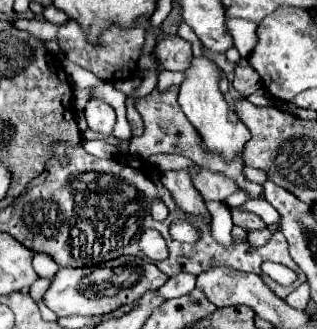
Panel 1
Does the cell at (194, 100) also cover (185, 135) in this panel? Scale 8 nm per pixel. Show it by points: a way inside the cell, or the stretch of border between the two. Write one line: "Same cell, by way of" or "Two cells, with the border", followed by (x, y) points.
Two cells, with the border (180, 85), (178, 101), (181, 108), (184, 110), (187, 118), (193, 123), (194, 129), (197, 129), (197, 132), (201, 135), (203, 146), (209, 150)

